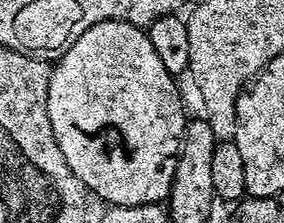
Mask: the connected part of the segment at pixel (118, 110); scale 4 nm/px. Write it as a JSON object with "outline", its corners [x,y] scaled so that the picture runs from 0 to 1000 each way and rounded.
{"outline":[[[423,90],[342,99],[342,117],[313,117],[299,152],[271,166],[204,269],[208,291],[183,300],[173,350],[165,489],[187,619],[201,619],[201,655],[215,655],[229,726],[243,726],[243,762],[285,798],[310,861],[349,870],[391,924],[585,901],[616,794],[606,722],[630,695],[665,520],[644,507],[620,345],[602,341],[567,260],[553,260],[553,224],[539,224],[514,139]]]}

